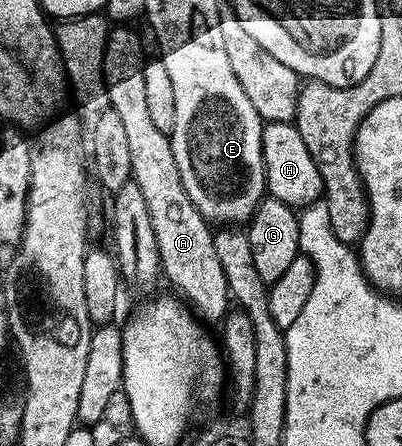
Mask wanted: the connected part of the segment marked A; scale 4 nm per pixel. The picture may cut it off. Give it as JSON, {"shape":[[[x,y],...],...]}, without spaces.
{"shape":[[[113,26],[108,29],[103,50],[103,78],[109,99],[109,107],[119,114],[121,123],[125,128],[125,137],[128,139],[131,154],[131,174],[133,181],[139,186],[143,199],[147,201],[147,210],[151,213],[151,230],[155,230],[155,242],[159,246],[161,271],[164,279],[169,279],[169,284],[174,293],[184,300],[202,321],[224,321],[231,308],[231,297],[227,278],[223,278],[223,265],[215,255],[215,242],[213,241],[214,229],[209,221],[195,210],[195,202],[187,198],[187,190],[183,190],[183,182],[179,178],[179,168],[175,166],[175,154],[171,154],[171,142],[168,132],[155,127],[147,107],[146,88],[144,86],[143,70],[147,53],[141,45],[141,36],[133,26]]]}

